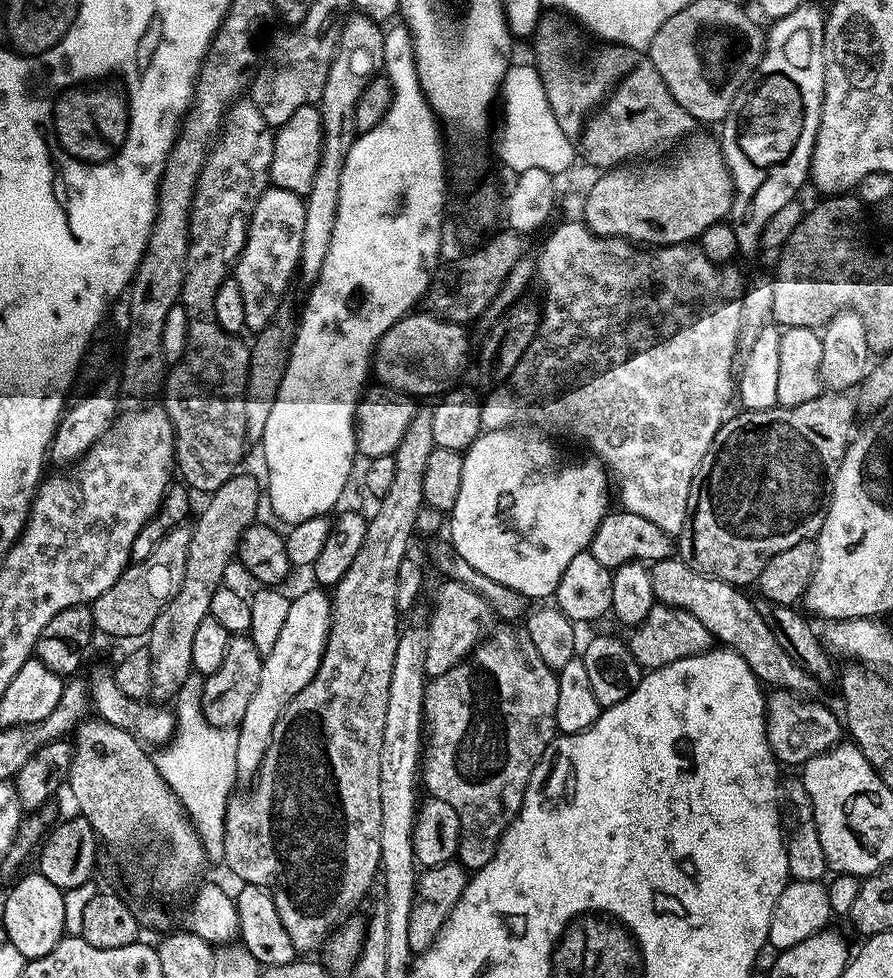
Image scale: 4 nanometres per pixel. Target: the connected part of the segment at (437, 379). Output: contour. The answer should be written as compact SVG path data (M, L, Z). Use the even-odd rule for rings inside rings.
M406 315L390 326L390 330L386 330L384 337L376 343L376 351L372 353L371 371L379 383L406 392L413 398L435 397L447 393L459 378L464 363L467 360L469 363L468 336L464 333L467 331L461 325L451 324L438 316L416 315Z

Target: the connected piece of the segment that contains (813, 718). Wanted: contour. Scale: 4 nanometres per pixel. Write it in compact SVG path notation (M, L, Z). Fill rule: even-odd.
M775 689L765 699L765 732L776 760L781 765L797 767L838 744L843 737L844 728L839 715L818 703L818 700Z

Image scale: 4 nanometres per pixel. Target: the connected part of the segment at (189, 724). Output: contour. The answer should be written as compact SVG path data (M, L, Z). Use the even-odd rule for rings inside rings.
M192 674L174 697L175 735L155 753L158 774L182 802L209 861L224 859L224 822L228 798L237 783L238 734L236 728L219 728L206 722L200 706L201 677Z

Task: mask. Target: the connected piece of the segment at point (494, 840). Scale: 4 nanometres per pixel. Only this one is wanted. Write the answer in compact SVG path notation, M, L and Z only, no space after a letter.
M500 626L492 637L481 639L480 643L468 653L466 660L461 660L459 664L446 670L446 674L433 676L427 681L424 690L424 718L426 721L426 747L422 752L422 784L428 787L428 796L442 798L442 802L454 806L458 814L460 823L460 837L458 838L458 850L456 860L463 864L465 869L475 870L486 866L490 858L494 858L496 847L500 845L500 839L504 832L512 825L513 818L520 813L520 807L524 801L524 791L530 782L530 774L534 766L542 758L546 746L558 735L556 727L556 711L558 710L558 675L553 672L546 662L542 662L542 657L538 654L534 642L530 642L530 634L520 626Z

